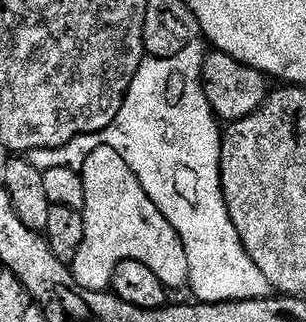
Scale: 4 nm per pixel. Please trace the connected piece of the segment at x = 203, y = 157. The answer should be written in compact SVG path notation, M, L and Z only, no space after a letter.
M202 40L189 43L185 51L172 57L144 56L137 75L129 87L127 97L123 100L121 111L108 129L103 129L100 133L86 133L75 137L59 149L38 149L29 155L29 159L33 167L42 170L53 167L82 170L90 150L102 145L113 147L113 151L117 151L117 155L121 155L121 159L129 163L133 175L137 175L149 199L157 203L161 215L169 219L173 231L177 231L185 247L185 255L189 259L187 280L189 289L195 292L194 300L204 305L217 305L226 301L261 301L265 297L272 296L271 284L269 279L265 279L265 275L261 275L257 263L249 259L249 251L245 251L241 243L241 235L237 235L237 227L233 227L229 207L223 198L221 147L224 130L221 128L219 118L211 109L207 90L203 84L203 67L207 63L208 56L208 46Z

